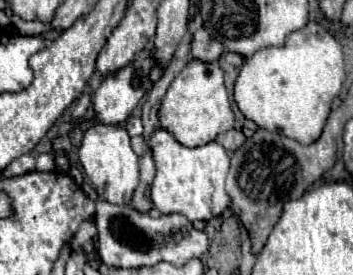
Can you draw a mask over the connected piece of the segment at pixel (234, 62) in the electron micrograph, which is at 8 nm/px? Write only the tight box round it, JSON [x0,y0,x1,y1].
[217,52,243,94]

